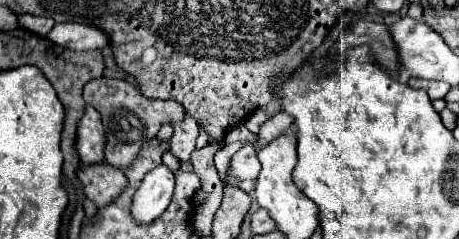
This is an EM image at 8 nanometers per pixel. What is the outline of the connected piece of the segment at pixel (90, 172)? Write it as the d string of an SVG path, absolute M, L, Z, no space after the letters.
M105 161L95 165L83 165L79 169L79 179L83 181L85 197L91 199L97 207L111 203L127 183L125 175Z

